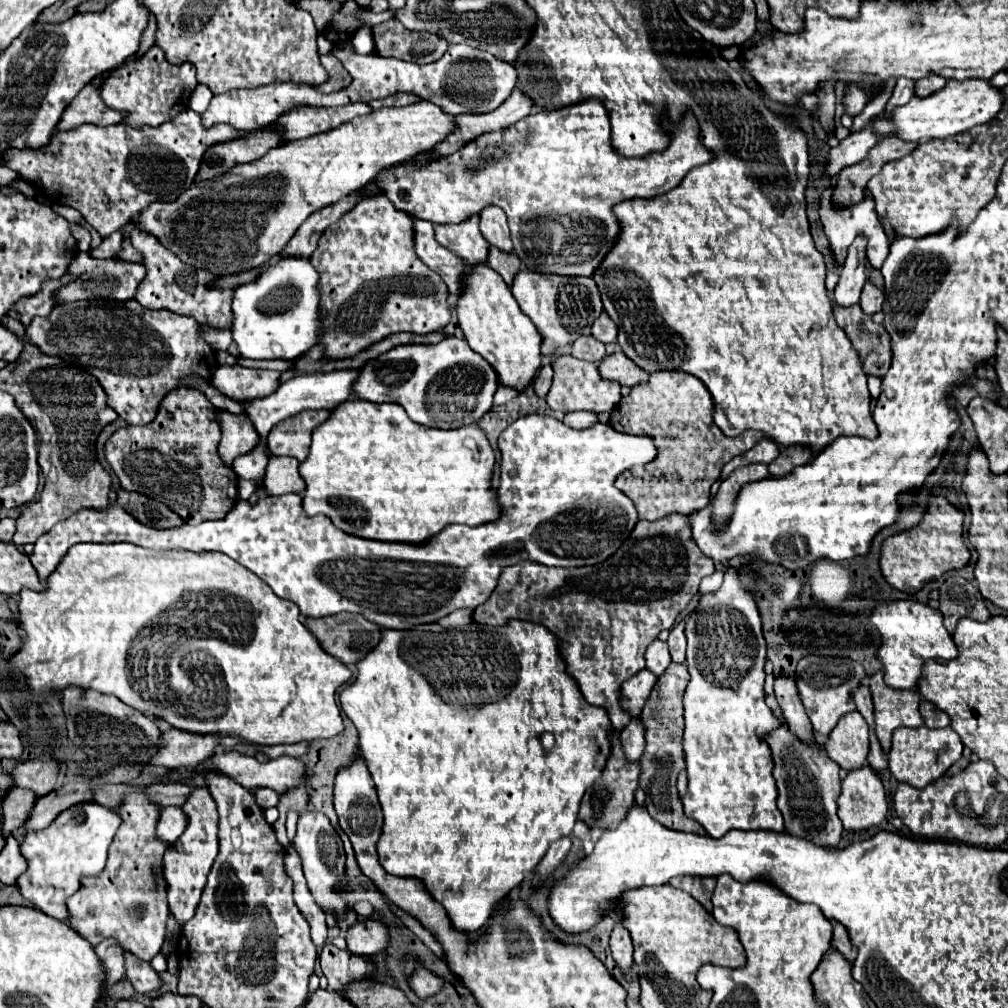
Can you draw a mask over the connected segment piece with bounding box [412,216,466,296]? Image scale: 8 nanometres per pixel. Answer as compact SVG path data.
M412 216L412 222L414 222L414 230L416 230L416 236L414 236L416 256L444 280L444 284L448 286L448 294L458 296L460 294L460 276L464 274L466 264L434 240L432 222L424 222L416 216Z

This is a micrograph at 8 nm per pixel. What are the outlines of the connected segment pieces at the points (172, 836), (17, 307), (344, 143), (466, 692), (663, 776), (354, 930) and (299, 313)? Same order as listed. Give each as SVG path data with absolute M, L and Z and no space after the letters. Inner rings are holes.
M178 806L162 808L162 814L160 814L160 820L158 820L158 826L156 826L156 836L160 836L162 842L172 844L184 832L186 818L182 814L184 812Z
M62 276L58 280L46 280L42 284L42 290L34 296L26 296L26 298L20 298L8 312L8 316L14 316L18 318L24 326L28 326L28 322L34 318L34 316L48 316L52 306L54 306L54 292L66 284L70 278Z
M414 102L408 106L378 108L366 116L354 118L336 130L316 134L312 138L302 138L296 142L284 142L278 148L268 150L256 162L240 164L226 174L196 182L174 202L154 202L142 214L138 224L142 230L154 234L168 250L172 250L184 264L208 270L216 276L240 274L250 268L258 268L268 262L274 254L282 252L286 242L294 236L298 226L316 210L338 202L340 198L356 192L370 184L378 170L414 158L416 154L432 150L432 146L444 142L448 134L456 130L452 114L444 114L432 102Z
M512 620L508 626L496 628L484 628L476 622L470 622L470 630L454 628L428 634L422 632L422 644L414 646L408 646L408 630L382 628L378 646L372 648L370 654L360 662L356 662L356 668L358 676L340 692L340 704L360 734L360 754L364 756L374 778L378 800L384 812L382 836L378 840L380 864L390 874L420 878L430 894L446 908L454 928L476 932L486 924L494 904L502 900L512 888L520 886L524 878L532 876L548 846L554 840L572 834L574 822L578 818L578 804L584 792L602 774L612 752L610 734L614 728L610 724L608 712L600 706L584 702L576 680L564 670L564 658L560 658L560 640L548 628L534 622ZM544 732L552 732L556 738L556 744L550 752L544 752L540 744L540 736Z
M672 662L668 670L656 680L656 686L652 688L652 694L640 714L640 722L644 724L644 730L646 730L646 748L640 758L640 788L646 792L646 808L656 822L672 830L704 834L706 830L696 820L684 814L682 802L676 792L678 774L686 768L684 750L682 750L682 734L684 734L682 696L684 696L688 678L690 676L686 666Z
M374 920L358 922L348 930L346 942L348 942L348 950L352 950L352 954L358 954L358 956L380 954L390 944L388 926L374 922Z
M286 258L254 282L238 286L232 298L232 340L242 358L294 360L318 342L318 272L308 260Z

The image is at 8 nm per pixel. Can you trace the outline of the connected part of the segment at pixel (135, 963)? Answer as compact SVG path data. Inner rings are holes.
M128 950L124 952L124 958L126 958L126 978L132 982L136 992L148 994L162 984L158 974L152 970L150 962L144 962L142 958L136 958L136 954L132 954Z

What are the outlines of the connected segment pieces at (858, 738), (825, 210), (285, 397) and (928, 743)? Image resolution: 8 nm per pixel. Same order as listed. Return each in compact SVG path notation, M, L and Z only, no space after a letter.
M852 710L844 714L844 718L840 718L836 728L828 734L824 752L844 770L862 768L868 756L868 730L870 728L858 710Z
M830 190L824 192L822 200L820 200L820 218L822 218L822 224L824 224L824 232L830 240L830 250L834 254L834 260L838 266L842 266L842 262L846 260L846 250L848 246L852 244L854 236L856 234L866 234L868 236L868 260L874 268L880 268L882 262L886 260L888 256L888 238L882 230L882 224L878 220L878 214L874 210L874 200L872 198L864 198L864 202L856 204L856 206L850 206L850 208L836 208L830 200Z
M338 370L328 374L304 374L294 376L292 380L284 382L274 394L268 398L256 398L252 402L242 402L246 416L254 422L260 436L268 436L270 428L276 426L280 420L296 416L302 410L332 410L340 402L348 400L352 394L352 382L356 380L358 370Z
M896 728L892 738L892 750L888 754L888 768L896 780L906 782L914 788L926 788L962 758L962 748L964 746L952 728Z

